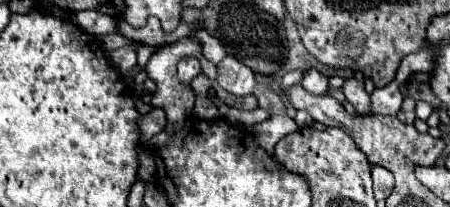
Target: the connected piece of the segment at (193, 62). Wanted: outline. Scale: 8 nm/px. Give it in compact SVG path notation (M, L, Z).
M184 56L177 64L177 76L182 84L190 84L200 72L202 72L202 68L200 68L200 60L196 56Z

